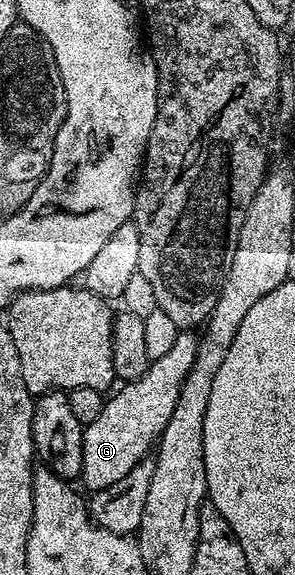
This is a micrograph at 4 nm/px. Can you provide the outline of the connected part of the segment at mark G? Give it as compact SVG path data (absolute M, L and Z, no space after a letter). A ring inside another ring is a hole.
M178 333L175 344L171 344L163 356L152 359L139 380L124 383L118 394L110 393L99 420L84 427L80 481L85 482L89 492L111 488L111 484L123 480L135 464L146 461L148 454L145 453L156 447L163 428L167 428L167 420L171 420L171 412L175 412L179 392L183 392L191 364L195 364L198 341L196 333Z

